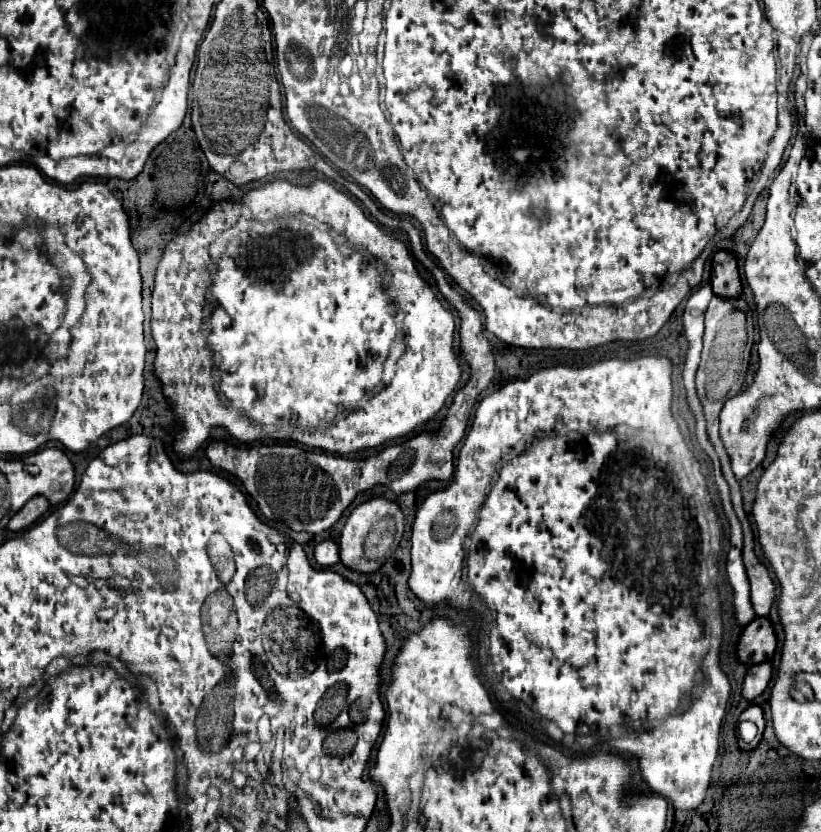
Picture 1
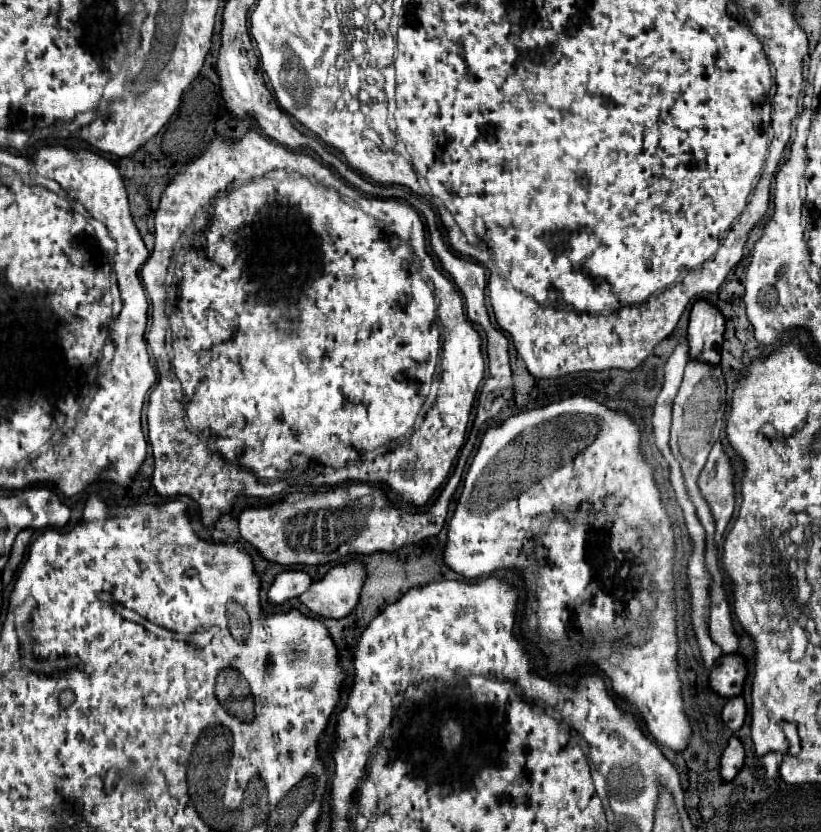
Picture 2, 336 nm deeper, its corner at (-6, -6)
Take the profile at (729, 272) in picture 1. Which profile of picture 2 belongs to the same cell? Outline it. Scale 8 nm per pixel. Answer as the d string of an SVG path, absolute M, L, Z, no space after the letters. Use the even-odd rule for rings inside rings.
M698 301L690 313L688 325L688 353L690 359L718 365L720 363L720 349L722 349L722 335L724 335L724 317L722 313L706 303Z

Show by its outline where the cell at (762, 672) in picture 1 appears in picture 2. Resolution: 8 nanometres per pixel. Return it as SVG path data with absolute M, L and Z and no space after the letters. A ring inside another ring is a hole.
M732 697L728 699L728 703L724 705L722 713L722 723L732 731L732 733L738 733L738 729L742 727L744 723L744 717L746 717L746 703L742 697Z

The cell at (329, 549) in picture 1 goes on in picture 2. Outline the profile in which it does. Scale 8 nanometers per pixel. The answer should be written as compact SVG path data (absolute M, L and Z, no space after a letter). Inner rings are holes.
M282 571L276 575L274 583L268 589L268 603L282 605L290 599L296 599L312 585L312 577L304 571Z

